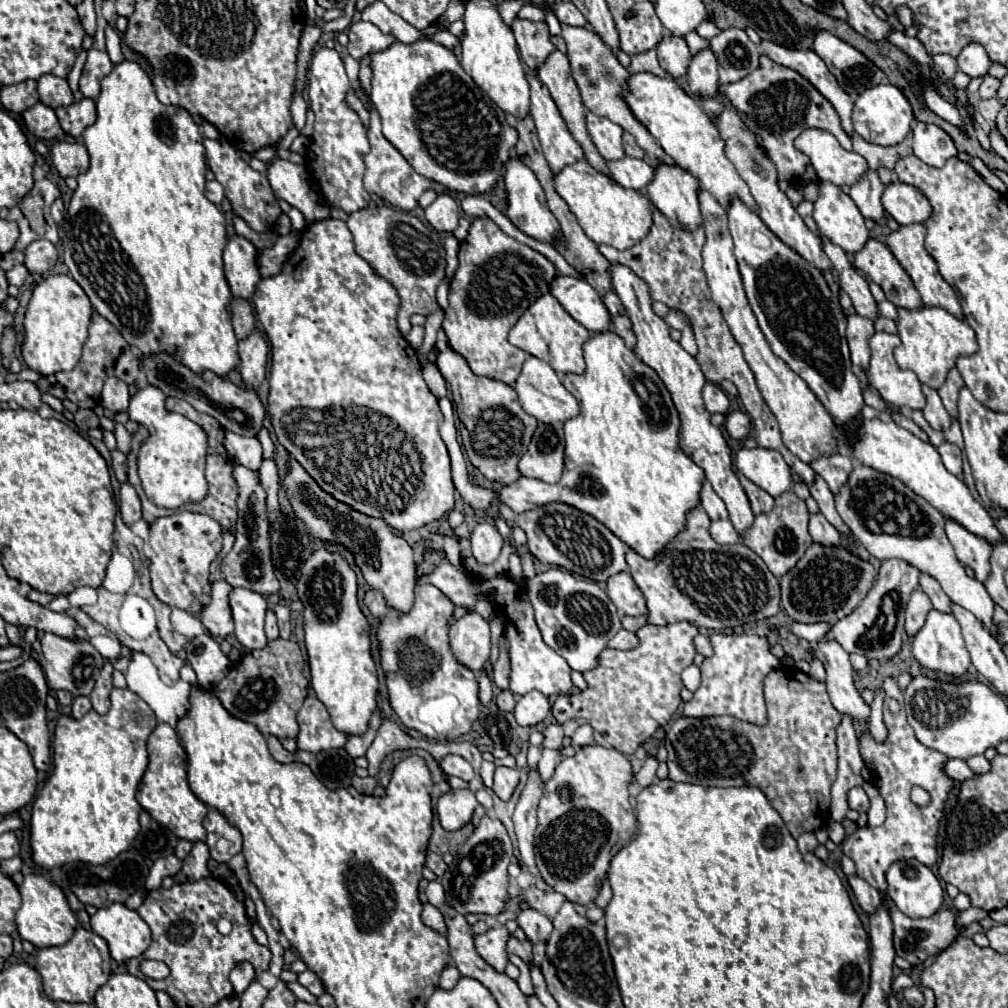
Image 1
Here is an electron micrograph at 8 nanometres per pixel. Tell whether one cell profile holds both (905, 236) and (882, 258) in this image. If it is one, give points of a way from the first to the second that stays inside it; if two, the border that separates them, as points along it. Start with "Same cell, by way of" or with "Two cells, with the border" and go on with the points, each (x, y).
Two cells, with the border (886, 244), (898, 260), (898, 263), (902, 265), (910, 279), (914, 282), (914, 287), (916, 287), (922, 298), (923, 306)

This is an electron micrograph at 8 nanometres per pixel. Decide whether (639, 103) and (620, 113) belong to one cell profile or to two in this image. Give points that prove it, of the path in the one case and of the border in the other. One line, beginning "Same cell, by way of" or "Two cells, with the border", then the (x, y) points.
Two cells, with the border (631, 74), (626, 83), (625, 104), (629, 105), (636, 119), (646, 126), (646, 129), (660, 144), (660, 147), (674, 159), (677, 166)

